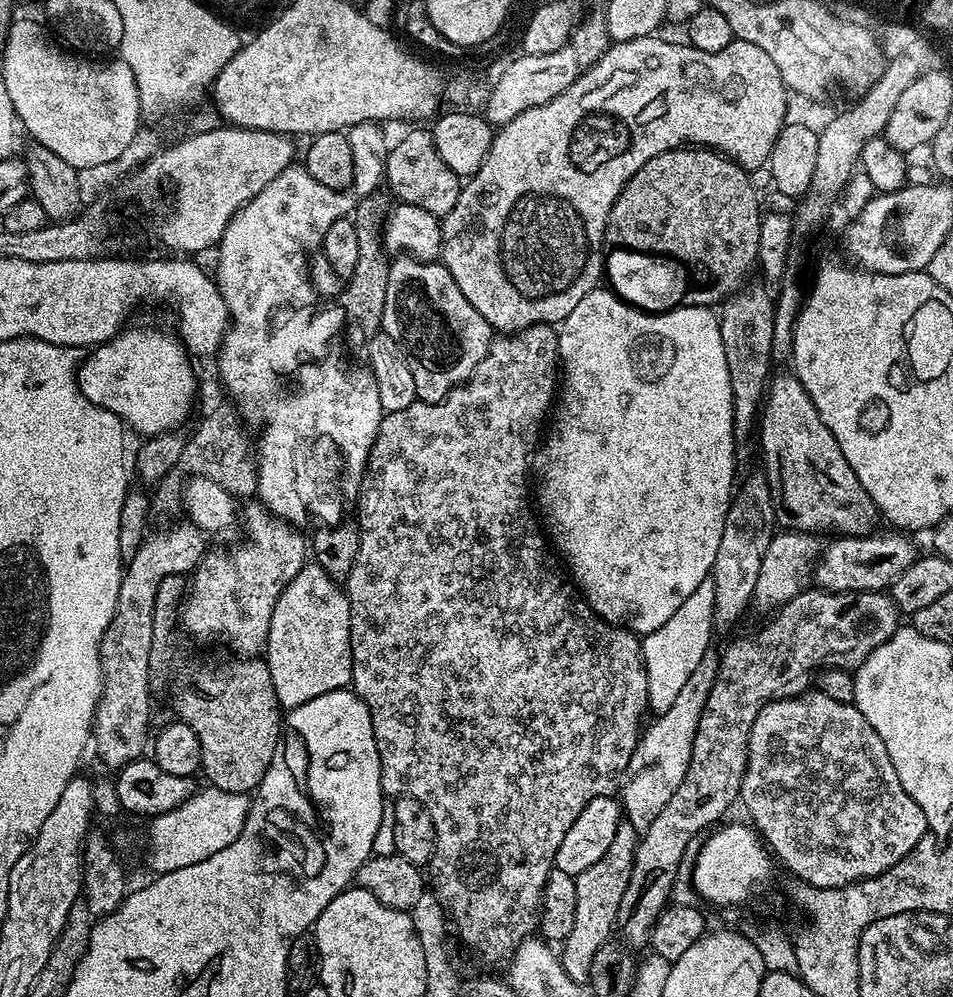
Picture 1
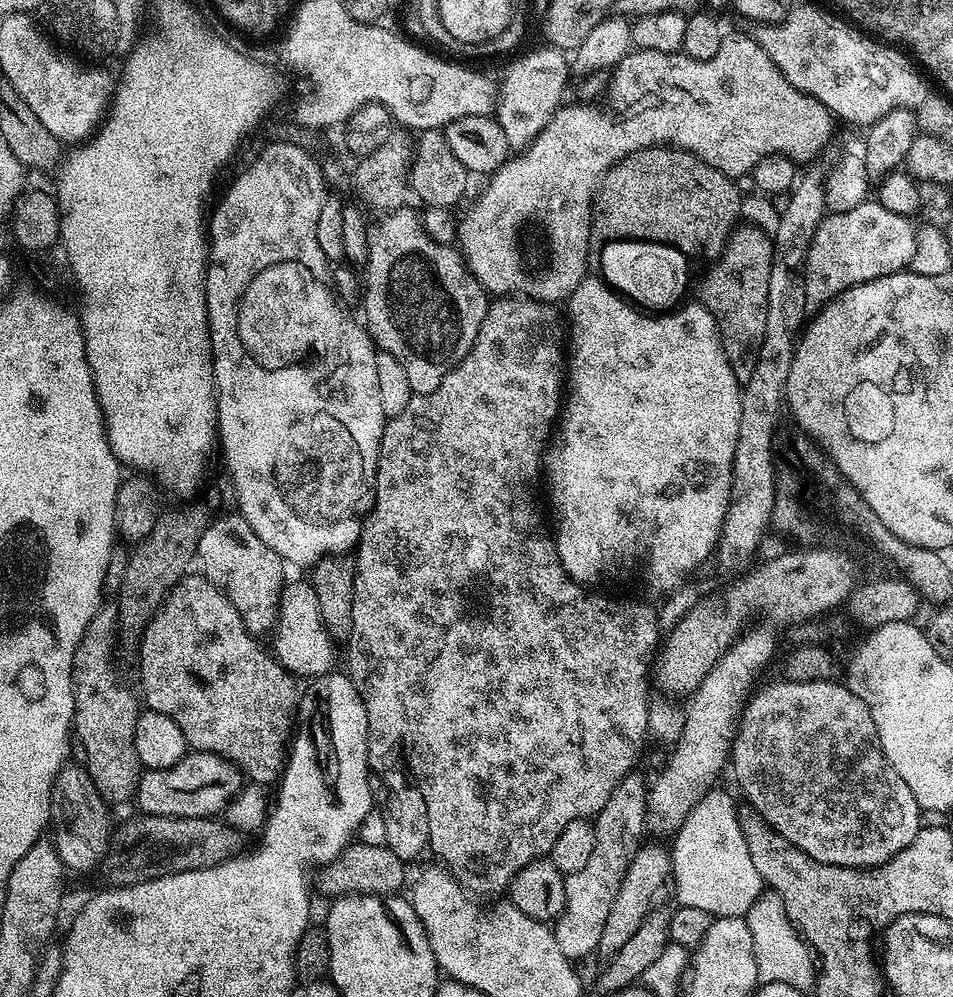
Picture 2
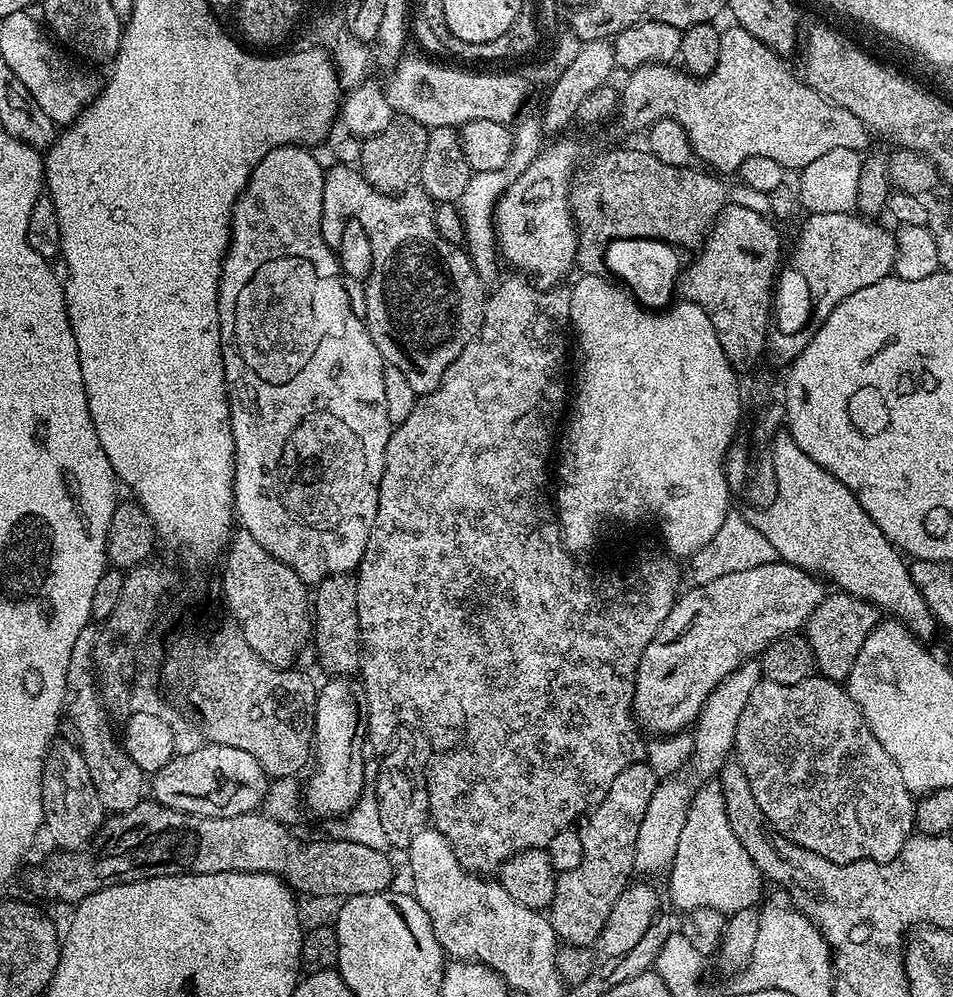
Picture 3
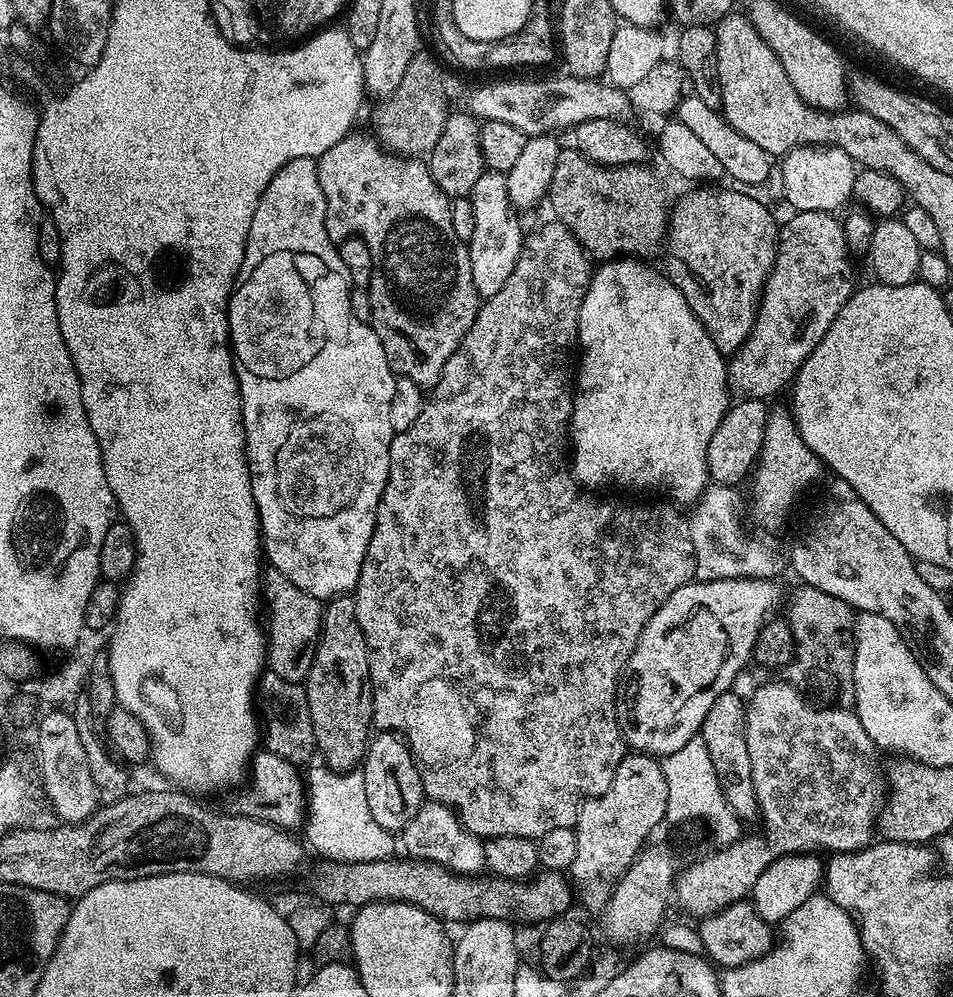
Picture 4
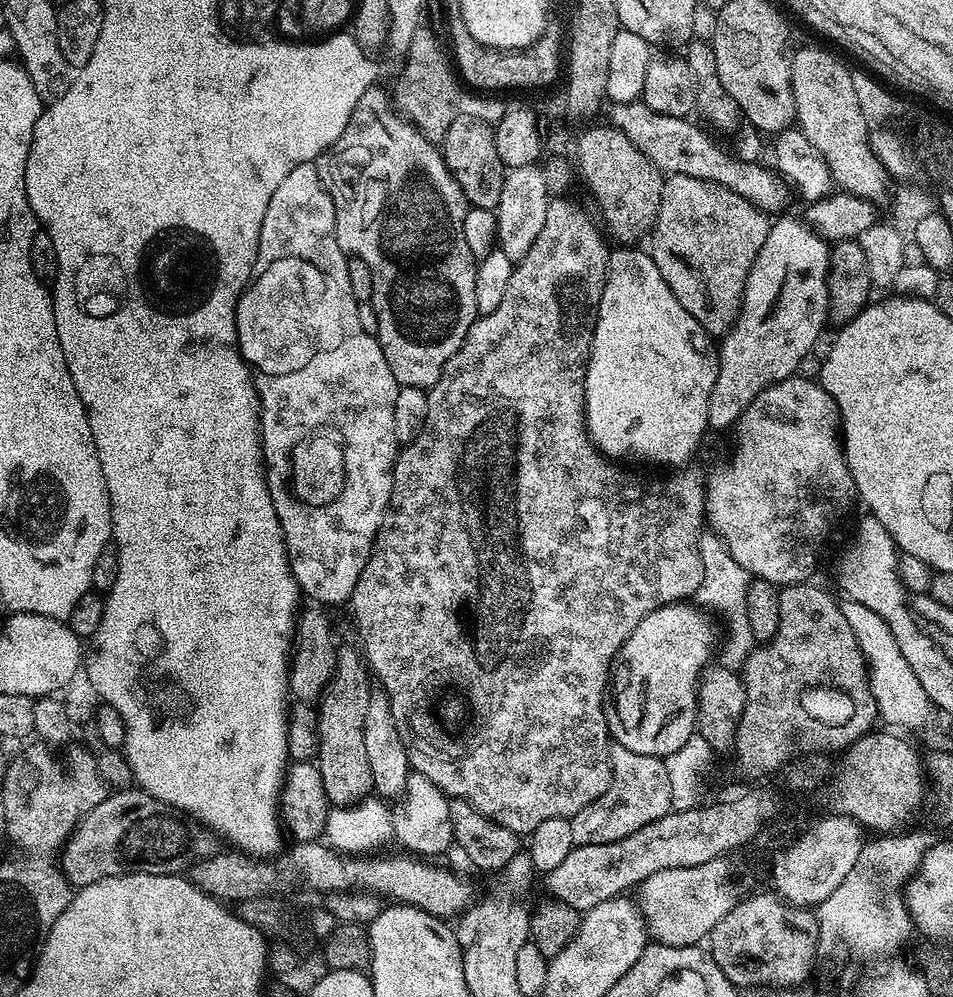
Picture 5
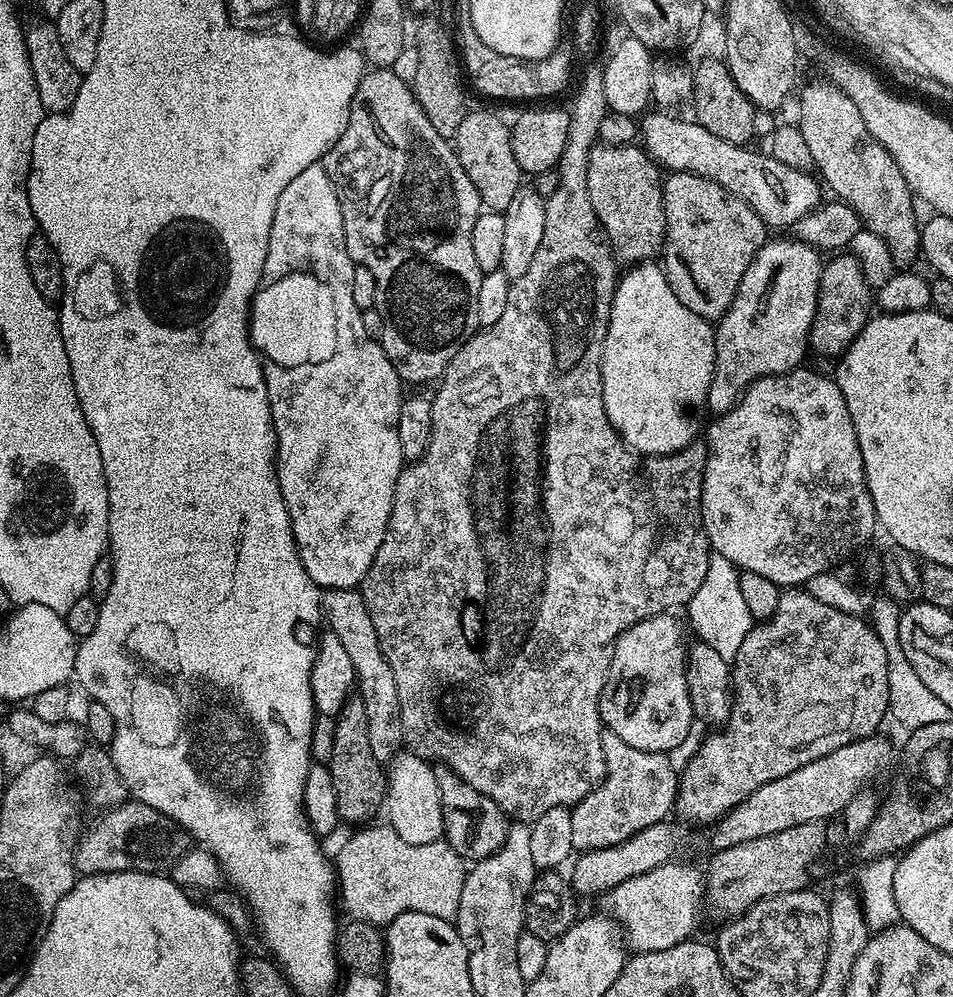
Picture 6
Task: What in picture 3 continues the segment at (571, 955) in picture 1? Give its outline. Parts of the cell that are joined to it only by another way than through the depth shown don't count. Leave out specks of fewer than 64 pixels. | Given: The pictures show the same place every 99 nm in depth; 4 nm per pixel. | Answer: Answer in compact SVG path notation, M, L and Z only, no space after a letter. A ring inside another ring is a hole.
M647 762L632 764L614 778L599 806L579 821L582 862L578 862L574 870L557 875L552 907L546 912L553 930L564 944L587 948L595 944L602 933L610 910L633 879L638 826L642 826L642 814L646 814L646 806L650 806L650 794L654 794L657 783L658 773Z

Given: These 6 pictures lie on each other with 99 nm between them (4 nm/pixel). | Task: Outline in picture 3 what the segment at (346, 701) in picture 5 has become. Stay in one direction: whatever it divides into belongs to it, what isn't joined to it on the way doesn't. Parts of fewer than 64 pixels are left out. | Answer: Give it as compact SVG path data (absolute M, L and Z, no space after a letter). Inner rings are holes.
M343 572L328 576L315 585L310 600L314 609L314 648L320 668L332 678L348 678L360 671L360 623L358 622L358 586L355 575Z

